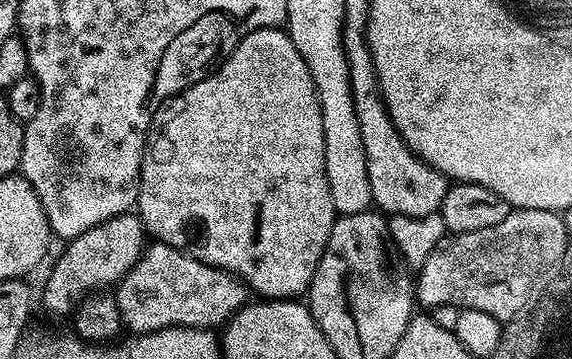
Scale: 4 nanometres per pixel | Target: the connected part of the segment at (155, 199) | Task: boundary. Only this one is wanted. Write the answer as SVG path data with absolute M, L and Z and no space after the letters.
M270 28L251 32L208 76L194 82L180 94L174 94L153 112L149 135L143 148L135 213L145 225L146 235L150 239L181 250L184 254L190 254L192 258L206 262L208 266L231 272L241 279L254 295L262 299L297 300L308 291L315 276L315 268L323 256L323 248L327 248L327 240L331 236L331 228L335 221L335 211L331 188L328 186L327 164L324 163L323 121L315 84L312 83L307 64L296 51L295 44L284 29Z

